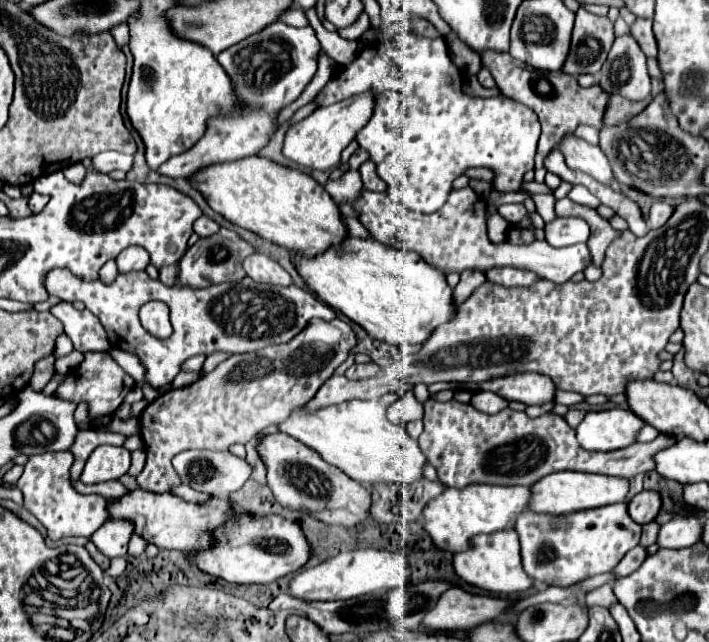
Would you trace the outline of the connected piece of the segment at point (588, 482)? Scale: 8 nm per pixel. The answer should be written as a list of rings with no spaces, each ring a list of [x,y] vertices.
[[[554,472],[550,476],[544,476],[534,486],[530,486],[530,502],[528,510],[542,512],[542,514],[570,514],[578,510],[590,510],[600,508],[616,502],[624,502],[628,494],[628,480],[626,478],[610,478],[602,474],[584,474],[584,472]]]

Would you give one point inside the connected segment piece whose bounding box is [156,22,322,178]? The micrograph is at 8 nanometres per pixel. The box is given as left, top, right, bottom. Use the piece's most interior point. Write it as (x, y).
(269, 70)

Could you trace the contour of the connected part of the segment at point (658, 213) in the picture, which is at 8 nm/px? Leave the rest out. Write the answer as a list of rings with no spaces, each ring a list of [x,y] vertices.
[[[666,200],[654,202],[652,208],[650,208],[650,214],[648,214],[648,226],[650,226],[652,230],[662,228],[662,226],[668,222],[668,218],[672,216],[672,212],[674,212],[674,206],[668,204]]]

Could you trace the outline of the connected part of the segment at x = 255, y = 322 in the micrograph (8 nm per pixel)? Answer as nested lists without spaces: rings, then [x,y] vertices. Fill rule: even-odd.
[[[52,268],[44,278],[44,286],[50,296],[66,302],[84,302],[86,308],[102,322],[112,348],[122,348],[126,352],[138,354],[140,362],[146,368],[144,380],[154,390],[172,384],[178,368],[196,354],[212,354],[216,350],[226,350],[234,354],[256,352],[264,346],[292,340],[298,332],[306,328],[312,318],[322,318],[326,322],[336,318],[336,312],[330,306],[322,304],[310,292],[294,284],[290,288],[276,288],[270,284],[258,284],[248,276],[242,282],[234,284],[214,284],[208,288],[170,288],[164,286],[160,280],[152,280],[146,272],[118,274],[112,284],[104,284],[100,278],[80,280],[70,270]],[[150,300],[160,300],[168,304],[174,332],[166,340],[150,336],[138,320],[140,306]]]

